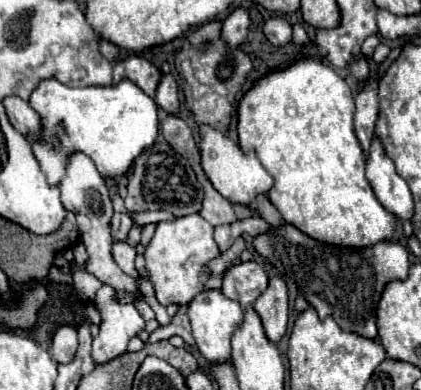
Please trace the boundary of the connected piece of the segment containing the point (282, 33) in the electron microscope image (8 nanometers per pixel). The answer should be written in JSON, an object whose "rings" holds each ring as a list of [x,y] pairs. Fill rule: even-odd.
{"rings":[[[268,17],[268,19],[264,19],[262,31],[264,31],[266,39],[272,41],[274,45],[286,45],[286,43],[292,41],[292,27],[282,17]]]}

